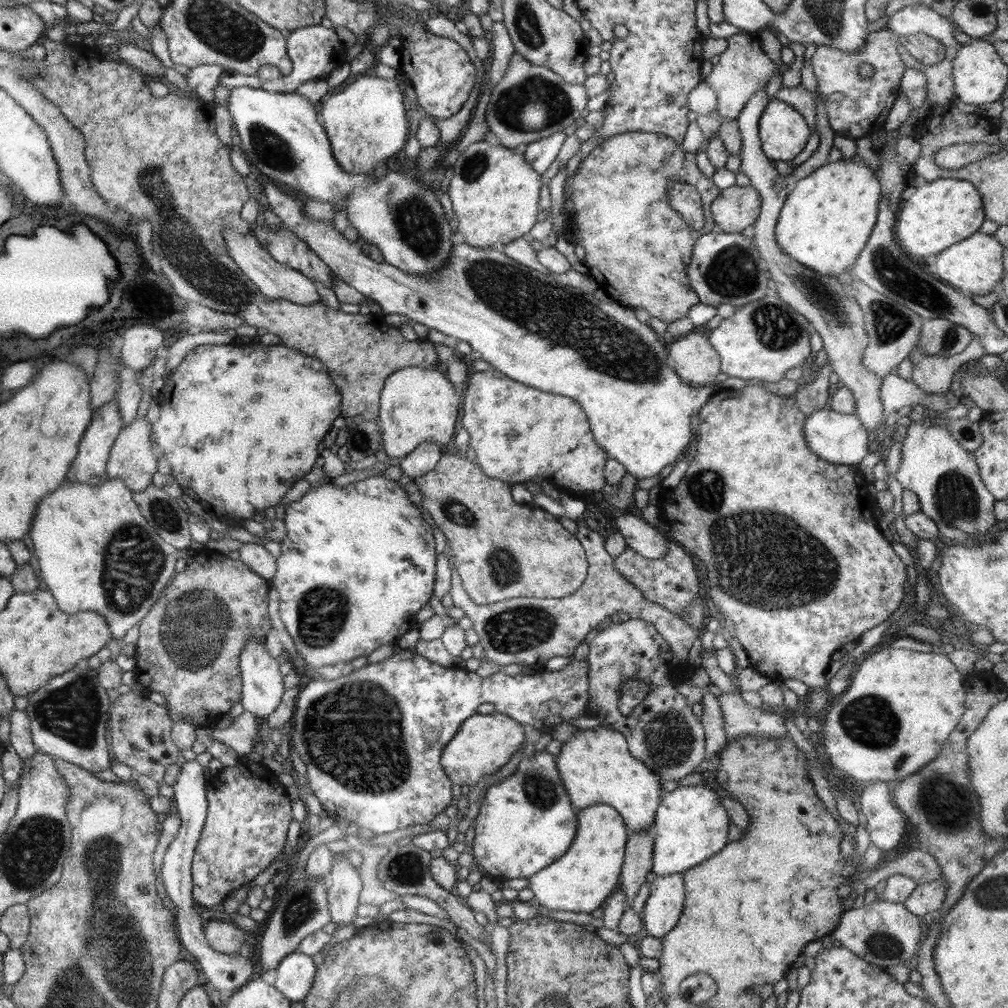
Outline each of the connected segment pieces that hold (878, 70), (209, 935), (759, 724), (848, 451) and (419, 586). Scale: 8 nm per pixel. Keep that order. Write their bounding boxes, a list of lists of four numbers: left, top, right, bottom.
[[811,28,907,142],[204,920,250,955],[717,692,786,741],[804,408,873,465],[269,473,437,672]]

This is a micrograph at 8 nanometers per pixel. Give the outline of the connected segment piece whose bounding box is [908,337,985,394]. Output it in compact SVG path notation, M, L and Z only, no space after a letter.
M973 337L962 354L951 357L924 354L916 345L908 356L913 364L911 381L927 393L945 393L950 390L952 378L963 364L985 355L982 342L978 341L980 338Z

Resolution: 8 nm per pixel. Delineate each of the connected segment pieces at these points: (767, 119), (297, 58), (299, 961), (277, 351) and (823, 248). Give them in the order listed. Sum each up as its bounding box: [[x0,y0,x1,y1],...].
[[759,101,811,161],[283,25,346,93],[276,952,317,1001],[152,342,342,528],[776,158,881,276]]

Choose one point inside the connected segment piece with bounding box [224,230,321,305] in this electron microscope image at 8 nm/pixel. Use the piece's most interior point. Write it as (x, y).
(275, 281)

